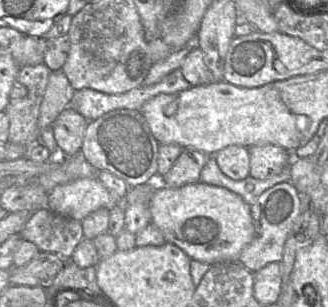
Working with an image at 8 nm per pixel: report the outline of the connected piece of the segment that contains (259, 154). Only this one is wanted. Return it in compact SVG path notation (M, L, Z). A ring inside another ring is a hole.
M258 144L249 148L250 174L257 179L266 179L289 167L293 154L273 144Z

